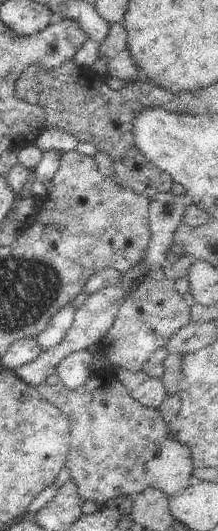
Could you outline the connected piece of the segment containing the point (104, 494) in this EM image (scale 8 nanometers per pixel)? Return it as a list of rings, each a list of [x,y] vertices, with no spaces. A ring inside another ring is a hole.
[[[118,380],[97,387],[84,385],[75,390],[69,390],[62,383],[50,385],[44,382],[36,389],[44,400],[68,416],[71,443],[65,466],[78,486],[79,496],[85,501],[95,501],[99,507],[103,507],[108,499],[116,499],[120,495],[128,496],[130,493],[140,494],[148,488],[158,488],[172,497],[189,486],[188,479],[194,467],[188,445],[178,439],[169,439],[166,435],[168,425],[161,418],[161,410],[147,408],[138,403]]]

